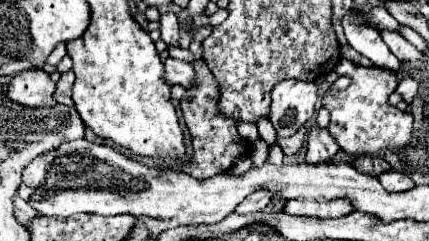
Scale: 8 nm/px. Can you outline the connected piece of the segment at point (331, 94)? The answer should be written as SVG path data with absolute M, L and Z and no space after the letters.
M341 58L334 69L339 76L349 76L351 84L345 90L327 90L323 94L323 106L329 110L331 114L331 122L329 122L329 134L337 140L337 144L341 146L341 150L351 152L351 154L377 154L377 152L385 152L385 150L401 150L405 146L409 146L411 142L411 130L413 130L413 118L407 112L397 110L395 106L391 106L387 102L389 94L395 92L397 88L397 76L395 72L383 70L377 67L354 66L352 63L346 63Z

